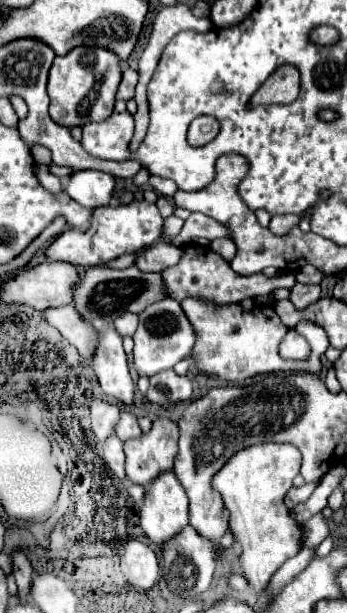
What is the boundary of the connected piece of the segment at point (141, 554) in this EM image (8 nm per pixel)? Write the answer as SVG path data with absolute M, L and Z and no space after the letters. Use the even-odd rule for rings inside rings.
M130 541L124 547L122 555L122 573L126 581L136 589L152 589L160 577L158 557L152 547L144 545L142 541ZM152 585L152 587L150 587Z

